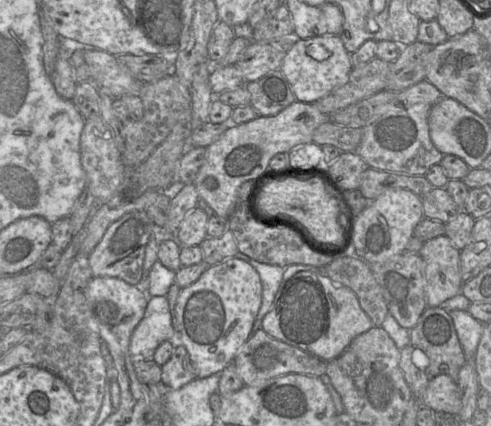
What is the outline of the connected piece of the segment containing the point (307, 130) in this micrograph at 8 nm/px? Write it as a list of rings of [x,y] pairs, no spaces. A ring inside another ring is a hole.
[[[295,100],[278,114],[258,115],[251,121],[237,125],[231,124],[218,140],[206,147],[205,162],[193,180],[200,202],[209,209],[211,214],[228,219],[236,208],[238,188],[242,183],[269,168],[269,162],[275,155],[288,153],[301,144],[312,142],[315,129],[328,121],[330,121],[330,115],[322,113],[313,103]]]

